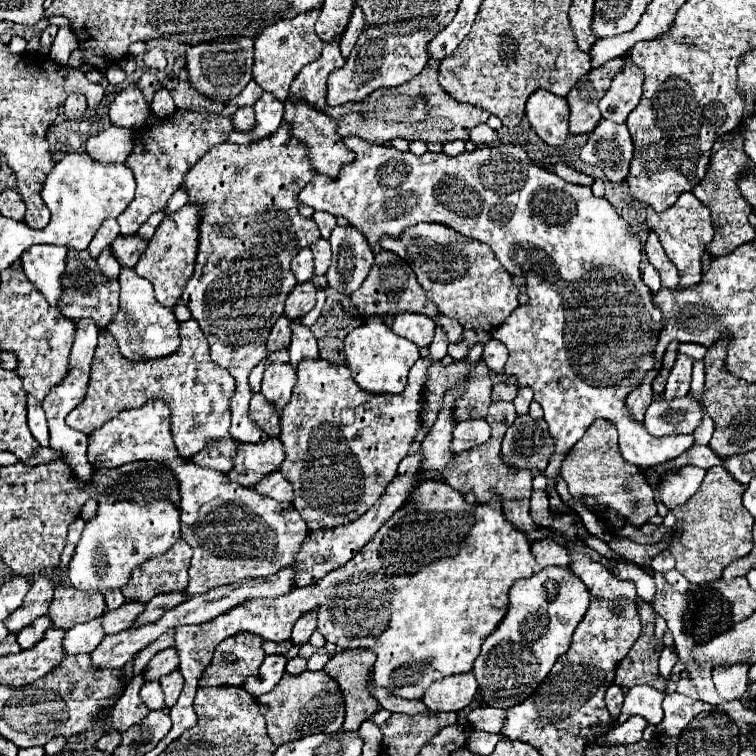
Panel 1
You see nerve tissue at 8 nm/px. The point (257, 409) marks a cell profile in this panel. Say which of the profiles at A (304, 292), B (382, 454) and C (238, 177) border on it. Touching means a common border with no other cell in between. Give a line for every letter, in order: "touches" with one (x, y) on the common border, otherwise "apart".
A: apart
B: touches (279, 425)
C: touches (254, 421)

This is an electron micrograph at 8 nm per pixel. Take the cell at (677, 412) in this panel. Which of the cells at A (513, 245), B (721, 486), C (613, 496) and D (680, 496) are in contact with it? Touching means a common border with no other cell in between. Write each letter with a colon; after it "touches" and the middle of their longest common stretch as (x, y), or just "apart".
A: touches (663, 435)
B: apart
C: apart
D: apart

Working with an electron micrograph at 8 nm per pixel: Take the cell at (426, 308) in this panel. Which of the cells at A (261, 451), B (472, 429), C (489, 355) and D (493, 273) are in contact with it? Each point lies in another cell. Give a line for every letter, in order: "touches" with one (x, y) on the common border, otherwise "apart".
A: apart
B: apart
C: apart
D: touches (414, 275)

